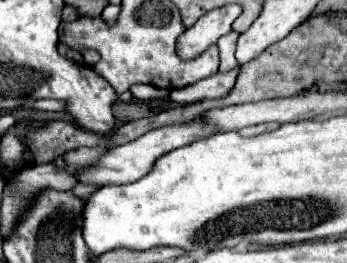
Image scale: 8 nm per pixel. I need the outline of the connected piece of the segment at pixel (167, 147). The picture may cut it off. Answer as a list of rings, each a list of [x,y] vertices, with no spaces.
[[[194,118],[194,120],[184,122],[184,124],[172,124],[168,128],[162,126],[162,128],[150,130],[144,136],[140,136],[138,140],[134,140],[134,142],[128,142],[128,144],[122,144],[122,146],[114,146],[108,154],[104,154],[100,158],[98,164],[94,164],[92,168],[80,172],[78,180],[80,182],[88,182],[88,184],[100,184],[100,186],[136,182],[142,176],[146,176],[152,170],[152,166],[156,164],[156,160],[160,156],[164,156],[166,152],[170,152],[174,148],[180,148],[180,146],[186,146],[186,144],[192,144],[198,138],[208,138],[208,136],[212,136],[216,132],[218,132],[218,128],[214,124],[210,124],[210,122],[206,122],[204,118]]]

